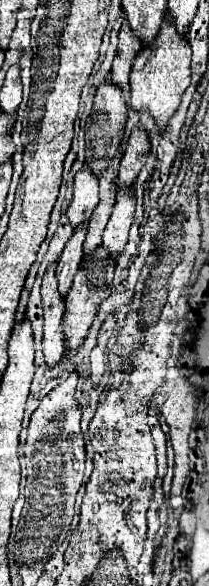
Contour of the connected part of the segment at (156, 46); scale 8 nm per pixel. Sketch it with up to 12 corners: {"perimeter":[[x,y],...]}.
{"perimeter":[[171,16],[131,70],[131,106],[165,128],[191,80]]}

